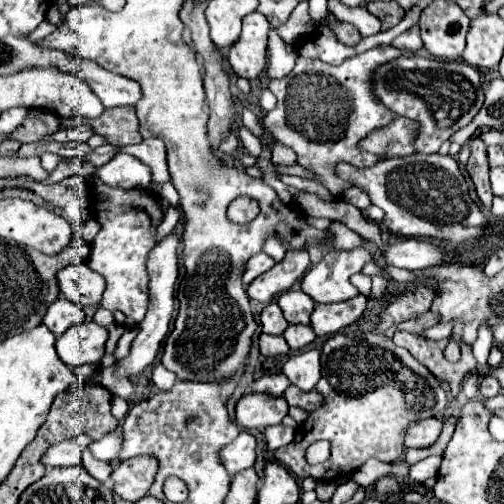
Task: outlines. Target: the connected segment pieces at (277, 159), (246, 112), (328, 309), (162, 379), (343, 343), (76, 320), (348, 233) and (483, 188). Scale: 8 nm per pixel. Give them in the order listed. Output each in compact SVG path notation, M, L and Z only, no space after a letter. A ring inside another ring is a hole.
M274 144L272 146L272 164L274 166L294 166L294 152L290 152L290 148L282 148L282 144Z
M244 108L242 112L242 123L248 128L256 137L262 138L265 135L265 129L258 121L256 115L249 109Z
M356 296L352 300L334 304L316 304L310 326L316 332L316 336L328 336L358 322L364 310L366 310L366 296Z
M158 364L154 368L154 374L152 374L152 382L156 384L156 388L160 390L170 390L176 382L176 374L172 374L170 370L166 370L162 364Z
M336 334L332 338L328 338L322 346L322 378L316 384L316 390L324 396L324 404L312 412L306 422L298 424L296 428L296 436L294 442L286 448L278 448L274 452L276 460L282 462L286 468L290 468L290 472L294 476L298 476L300 480L304 478L314 478L314 480L322 480L322 482L334 482L340 480L344 476L350 476L352 472L356 472L368 458L378 458L382 462L396 462L402 454L404 454L404 446L402 446L402 438L404 432L408 428L408 424L412 422L412 414L410 408L406 404L406 394L402 384L398 384L398 372L416 372L416 380L418 380L418 420L422 418L430 418L436 416L438 412L444 410L446 406L446 390L442 388L440 380L434 378L432 372L428 372L406 348L400 348L392 342L392 338L382 336L382 334L356 334L356 336L346 336L346 334ZM318 440L330 440L332 448L332 458L334 462L326 462L326 464L316 464L310 466L304 458L304 452L310 444L318 442Z
M66 298L54 300L54 304L50 304L50 308L44 316L44 324L56 336L64 334L68 328L72 328L74 324L80 324L82 320L84 320L82 308L78 304L74 304L72 300L66 300Z
M332 222L330 226L330 232L334 234L334 240L332 244L328 246L330 250L342 250L342 248L356 248L356 246L364 246L366 240L356 234L354 230L350 230L346 224L342 222Z
M480 138L472 140L472 156L468 160L468 174L476 186L476 194L480 202L490 208L492 206L492 190L490 190L490 180L488 180L488 156L486 156L486 144Z

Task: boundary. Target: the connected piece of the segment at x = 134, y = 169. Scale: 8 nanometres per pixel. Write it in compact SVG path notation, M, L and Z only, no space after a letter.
M118 154L110 162L94 170L94 178L112 188L146 188L150 184L150 168L146 168L138 158L128 154Z

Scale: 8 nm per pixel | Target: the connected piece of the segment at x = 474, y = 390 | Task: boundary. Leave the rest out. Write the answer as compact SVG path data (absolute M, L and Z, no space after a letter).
M477 372L469 373L463 382L462 391L464 395L469 398L475 398L479 393L479 381L481 376Z

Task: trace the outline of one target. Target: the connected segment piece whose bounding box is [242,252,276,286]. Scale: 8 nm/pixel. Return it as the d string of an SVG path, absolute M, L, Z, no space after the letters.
M260 252L258 256L252 256L250 262L248 262L246 268L244 268L244 276L242 276L244 284L248 286L254 278L258 278L258 276L264 274L264 272L268 272L274 264L276 264L276 262L274 262L270 256L266 256L264 252Z

